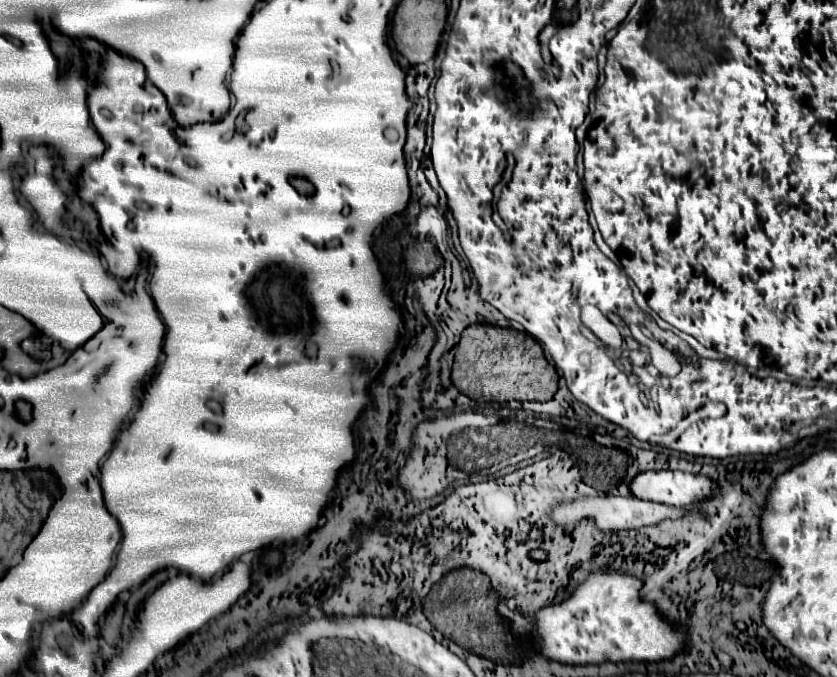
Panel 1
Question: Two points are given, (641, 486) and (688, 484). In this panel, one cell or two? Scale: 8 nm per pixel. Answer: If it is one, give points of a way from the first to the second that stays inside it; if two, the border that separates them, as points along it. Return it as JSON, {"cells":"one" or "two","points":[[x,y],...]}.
{"cells":"one","points":[[673,486]]}

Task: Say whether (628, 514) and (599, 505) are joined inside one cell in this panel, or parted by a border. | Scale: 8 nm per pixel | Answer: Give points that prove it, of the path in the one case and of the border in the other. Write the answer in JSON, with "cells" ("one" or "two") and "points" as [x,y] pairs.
{"cells":"one","points":[[614,516]]}

